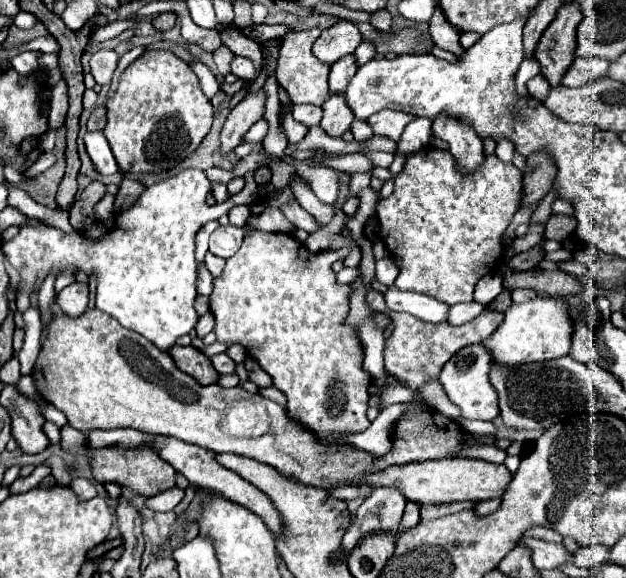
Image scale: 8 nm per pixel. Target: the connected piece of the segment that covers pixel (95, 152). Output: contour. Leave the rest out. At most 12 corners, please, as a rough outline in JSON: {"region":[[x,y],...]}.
{"region":[[101,131],[85,133],[87,153],[99,173],[113,175],[119,165]]}

